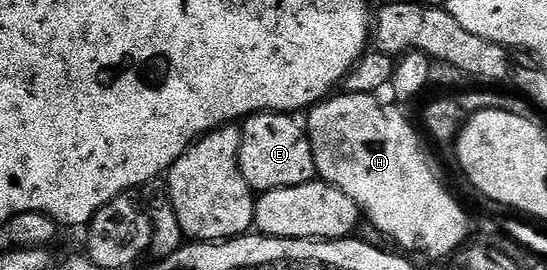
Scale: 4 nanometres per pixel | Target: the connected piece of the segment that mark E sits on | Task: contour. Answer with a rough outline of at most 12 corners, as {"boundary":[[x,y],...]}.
{"boundary":[[285,112],[241,124],[239,169],[256,194],[316,179],[306,127]]}

